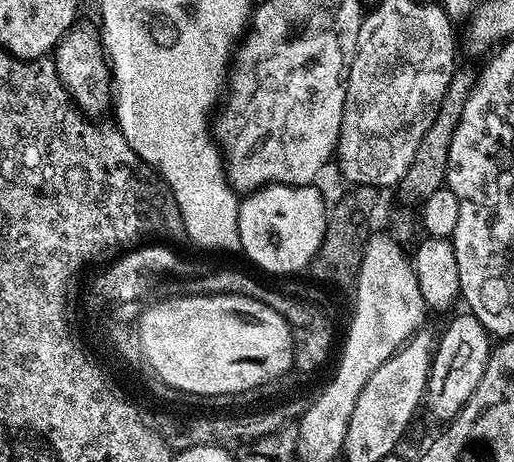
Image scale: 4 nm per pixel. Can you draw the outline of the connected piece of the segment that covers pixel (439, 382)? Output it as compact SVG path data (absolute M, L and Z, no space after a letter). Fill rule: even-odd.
M462 313L443 331L444 351L436 350L431 364L431 377L427 380L425 407L439 419L450 421L466 406L471 394L477 389L485 373L487 359L493 350L489 333L470 313ZM488 339L488 340L487 340Z

